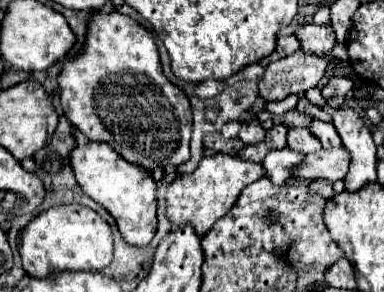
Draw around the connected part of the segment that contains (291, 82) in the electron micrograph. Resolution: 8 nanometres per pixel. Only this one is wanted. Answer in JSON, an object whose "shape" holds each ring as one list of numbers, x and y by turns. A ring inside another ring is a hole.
{"shape":[[336,42,336,46,330,52,326,52,326,56,310,56,308,52,298,50,292,56,286,56,286,58,274,62,274,64,268,64,264,76,260,78,260,84,258,84,260,96,266,98,266,100,282,100,288,94,300,94,300,92,306,92,308,88,316,88,332,60,350,62,348,60,348,48,346,48,344,42]]}

